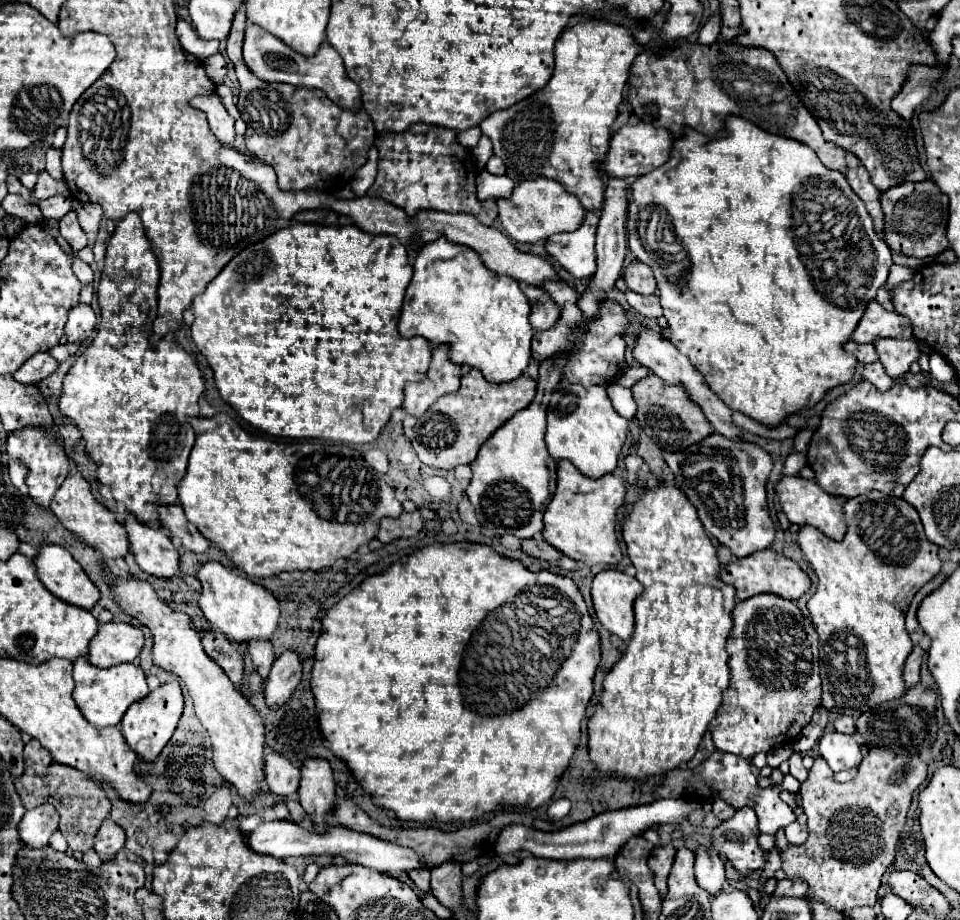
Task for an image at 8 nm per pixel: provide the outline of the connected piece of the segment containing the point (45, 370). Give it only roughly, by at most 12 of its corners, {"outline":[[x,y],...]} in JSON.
{"outline":[[32,355],[12,377],[36,385],[58,369],[52,355]]}

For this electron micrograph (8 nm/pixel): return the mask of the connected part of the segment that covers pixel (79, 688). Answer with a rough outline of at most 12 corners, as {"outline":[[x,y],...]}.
{"outline":[[74,661],[74,701],[94,727],[118,725],[148,695],[132,663]]}

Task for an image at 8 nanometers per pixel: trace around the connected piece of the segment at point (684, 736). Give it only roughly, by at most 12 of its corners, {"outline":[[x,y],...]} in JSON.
{"outline":[[678,487],[622,525],[644,593],[588,721],[604,775],[690,761],[734,587]]}

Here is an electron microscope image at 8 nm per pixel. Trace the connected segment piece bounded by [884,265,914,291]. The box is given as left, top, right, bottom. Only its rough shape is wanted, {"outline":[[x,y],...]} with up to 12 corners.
{"outline":[[902,265],[890,267],[884,289],[892,289],[910,279],[914,271]]}

